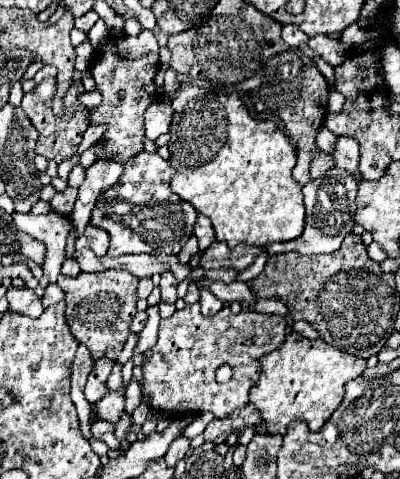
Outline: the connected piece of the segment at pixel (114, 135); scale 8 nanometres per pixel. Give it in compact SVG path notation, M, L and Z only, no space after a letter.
M142 29L138 35L120 35L110 37L106 43L98 45L96 61L90 67L90 75L96 81L96 91L102 95L102 103L98 107L88 109L90 127L102 125L106 131L94 143L94 151L100 159L118 159L124 163L126 159L144 151L144 113L158 99L160 89L156 85L158 71L158 41L156 35L148 29Z

